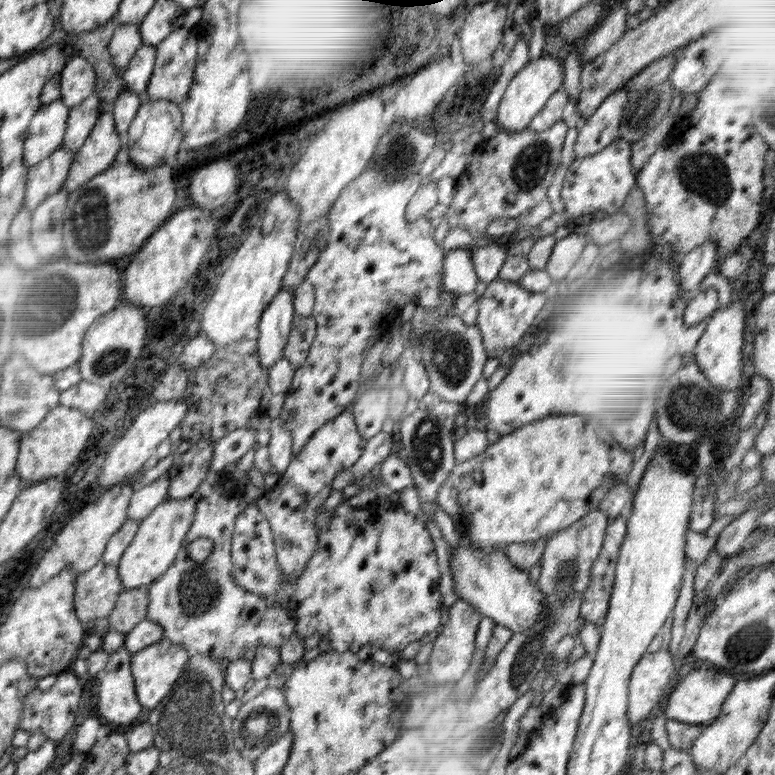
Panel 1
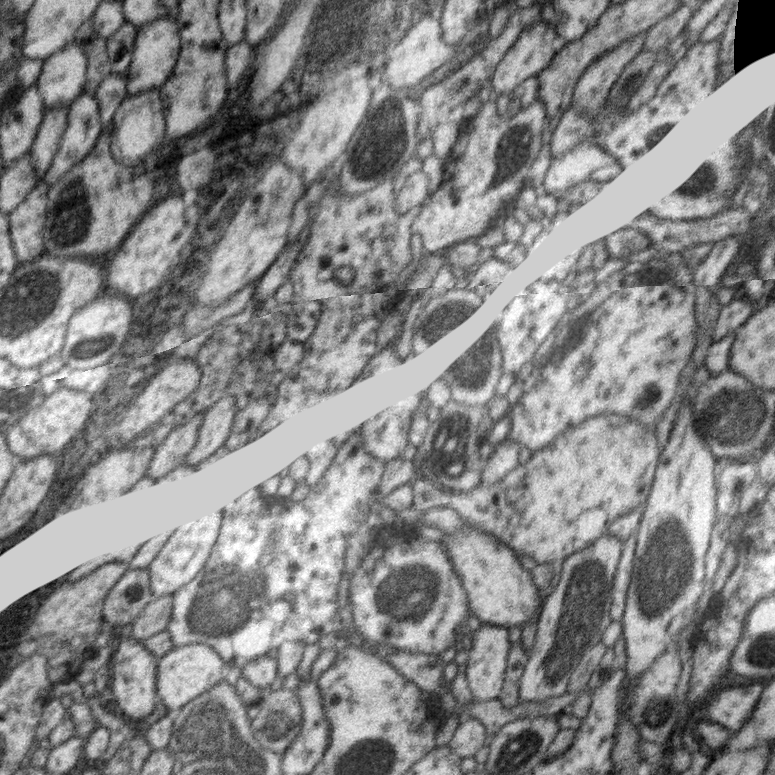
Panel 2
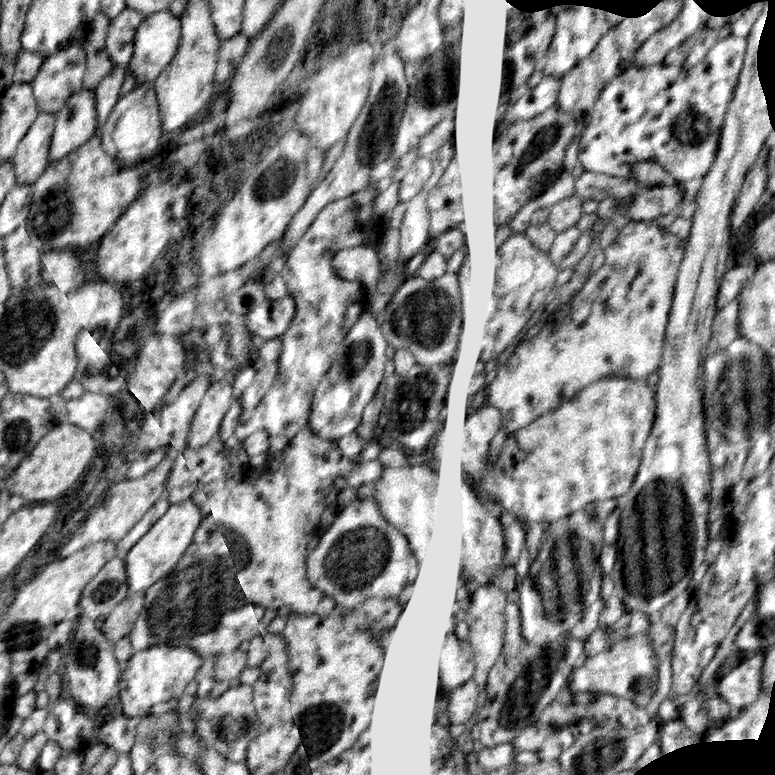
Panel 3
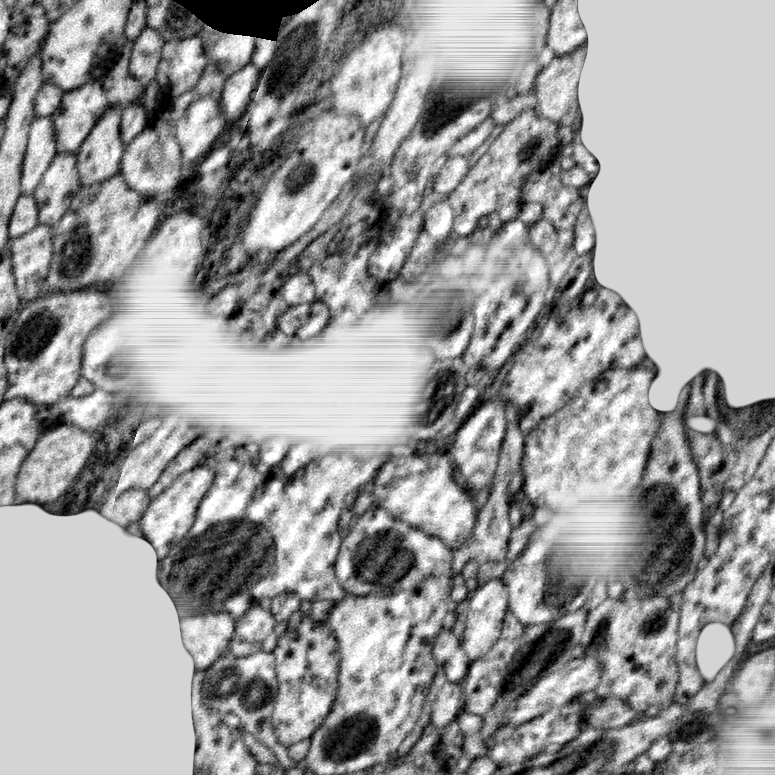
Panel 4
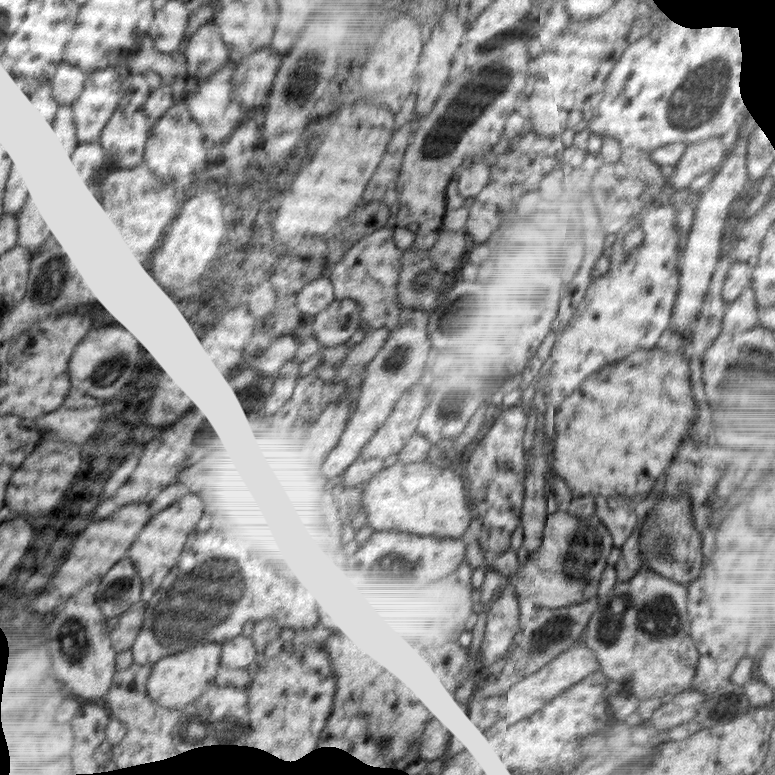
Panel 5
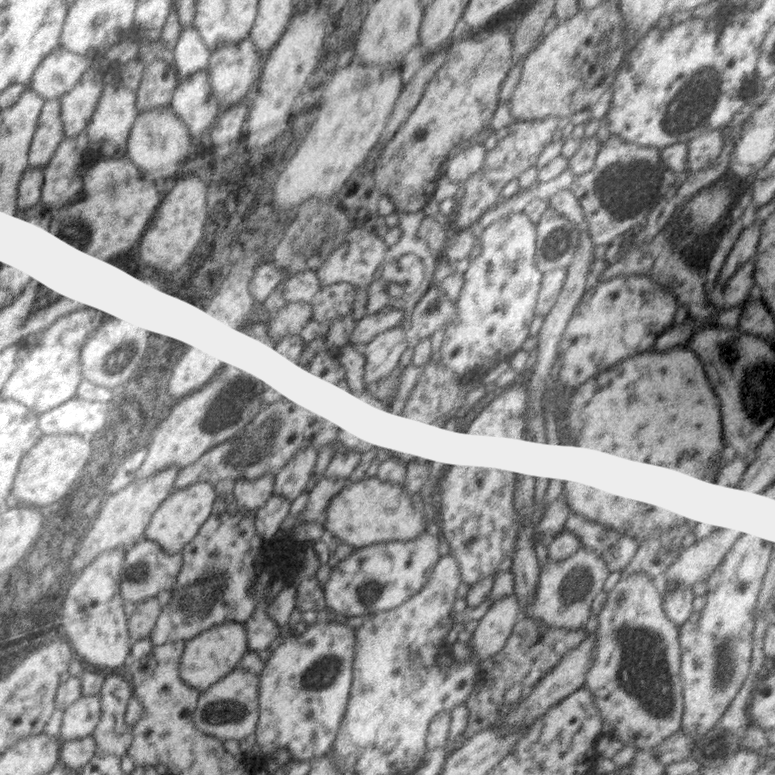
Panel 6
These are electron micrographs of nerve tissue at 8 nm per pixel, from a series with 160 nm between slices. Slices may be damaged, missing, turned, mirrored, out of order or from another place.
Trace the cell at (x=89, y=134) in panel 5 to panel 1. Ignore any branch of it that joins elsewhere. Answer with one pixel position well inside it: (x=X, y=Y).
(x=79, y=77)

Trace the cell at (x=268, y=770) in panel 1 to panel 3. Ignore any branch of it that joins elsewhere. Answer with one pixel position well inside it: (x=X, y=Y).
(x=276, y=695)

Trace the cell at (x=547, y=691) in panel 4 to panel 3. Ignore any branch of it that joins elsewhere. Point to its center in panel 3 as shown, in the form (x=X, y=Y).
(x=631, y=670)

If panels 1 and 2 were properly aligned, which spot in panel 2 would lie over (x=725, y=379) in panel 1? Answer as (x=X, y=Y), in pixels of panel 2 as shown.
(x=746, y=391)

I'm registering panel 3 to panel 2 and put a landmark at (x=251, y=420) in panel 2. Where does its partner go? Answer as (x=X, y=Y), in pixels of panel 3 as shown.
(x=230, y=421)

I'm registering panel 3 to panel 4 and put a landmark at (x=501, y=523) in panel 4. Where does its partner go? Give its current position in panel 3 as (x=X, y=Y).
(x=503, y=523)

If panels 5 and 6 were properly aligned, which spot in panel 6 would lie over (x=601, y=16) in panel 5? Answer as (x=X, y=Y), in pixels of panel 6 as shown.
(x=591, y=27)

